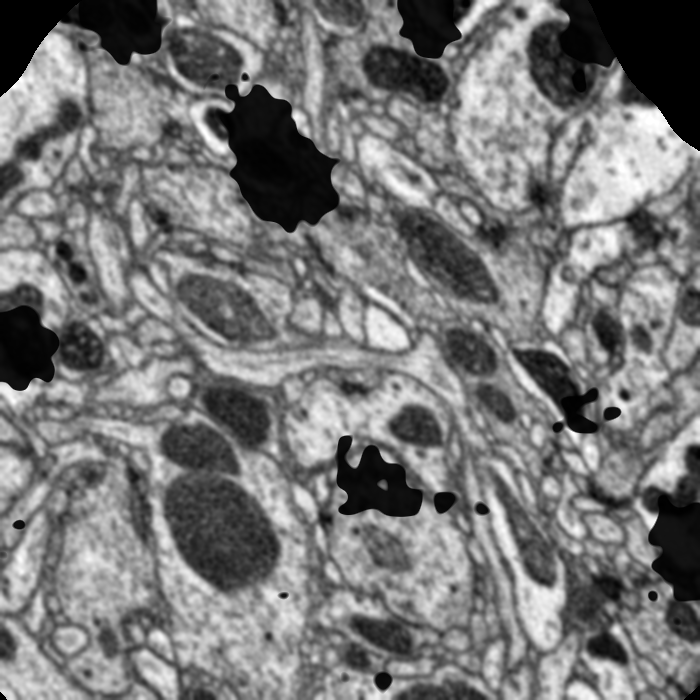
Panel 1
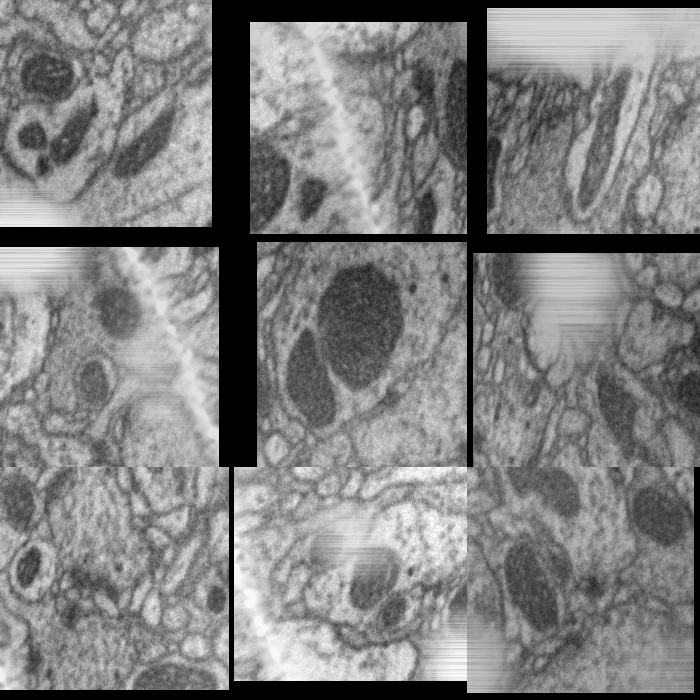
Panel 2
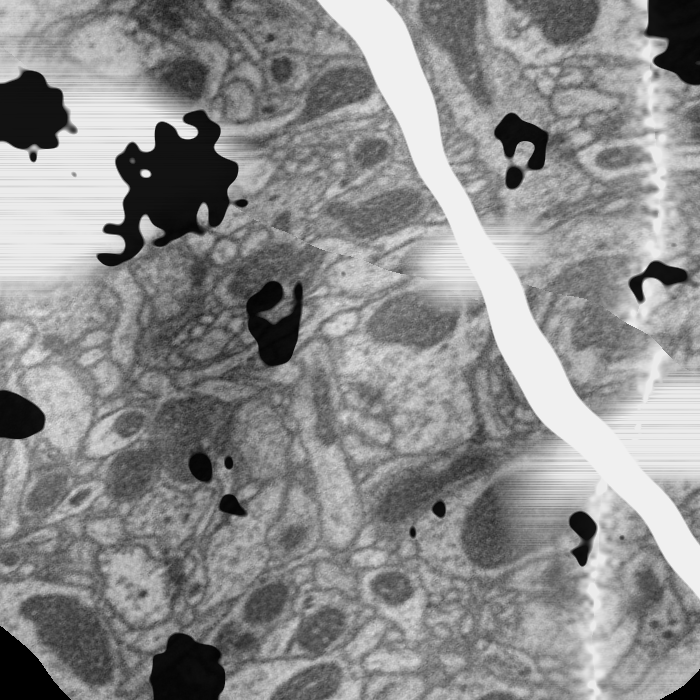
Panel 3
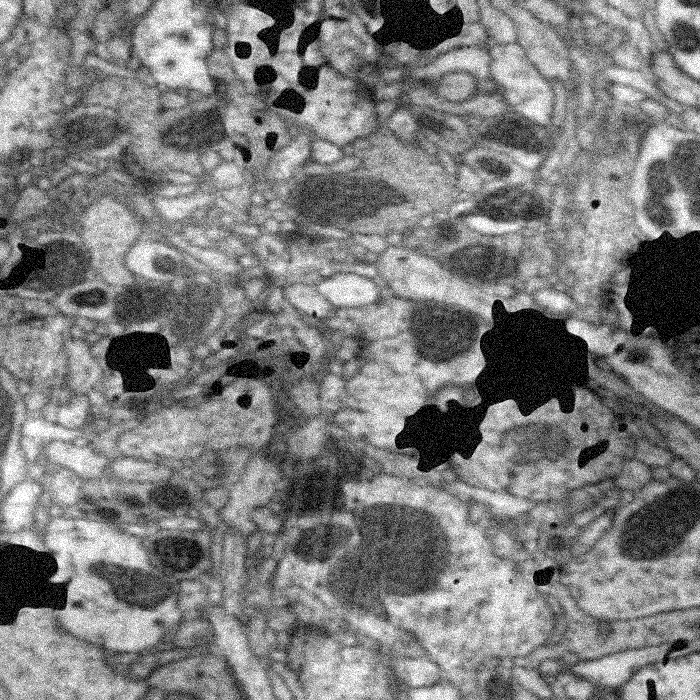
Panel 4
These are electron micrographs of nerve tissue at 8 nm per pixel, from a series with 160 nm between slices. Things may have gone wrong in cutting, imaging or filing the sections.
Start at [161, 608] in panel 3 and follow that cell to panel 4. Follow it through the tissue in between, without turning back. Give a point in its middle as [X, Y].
[76, 415]

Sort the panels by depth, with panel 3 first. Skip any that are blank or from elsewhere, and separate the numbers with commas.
3, 4, 1, 2

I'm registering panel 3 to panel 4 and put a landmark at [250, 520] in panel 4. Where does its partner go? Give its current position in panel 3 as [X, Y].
[358, 568]

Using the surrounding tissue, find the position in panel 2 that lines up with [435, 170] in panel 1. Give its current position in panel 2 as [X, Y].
[403, 184]

